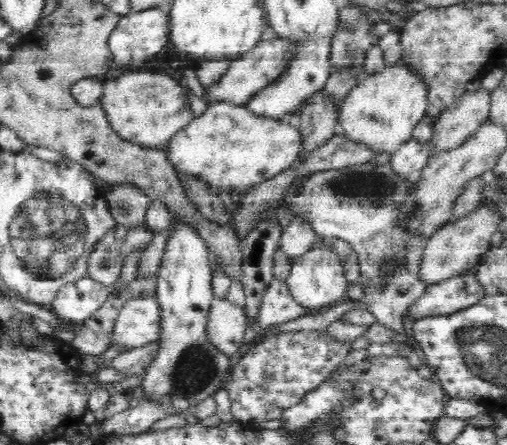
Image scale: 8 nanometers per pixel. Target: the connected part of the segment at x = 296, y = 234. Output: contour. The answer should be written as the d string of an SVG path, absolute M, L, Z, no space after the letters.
M295 217L282 231L281 250L287 254L289 259L293 260L295 257L305 254L318 237L311 229L307 219Z

